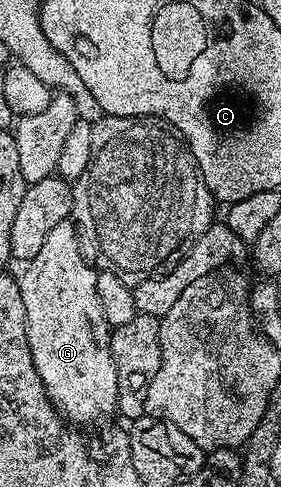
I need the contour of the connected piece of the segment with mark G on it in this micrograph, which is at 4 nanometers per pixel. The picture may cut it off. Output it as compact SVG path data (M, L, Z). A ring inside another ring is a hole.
M65 219L57 222L57 226L53 226L53 230L49 230L45 242L41 245L41 250L37 250L37 258L26 261L24 268L27 269L24 270L23 276L20 275L18 277L18 281L19 289L21 290L21 302L25 302L25 326L27 327L29 354L33 358L33 366L45 386L47 397L51 399L51 405L56 408L64 421L70 422L75 426L84 426L83 424L95 424L98 420L105 419L110 412L114 413L116 411L117 366L113 362L113 354L111 353L111 333L113 329L105 318L105 310L101 310L101 298L97 298L97 278L99 277L99 272L87 265L87 260L83 257L82 250L75 245L75 228L71 223L70 219Z

